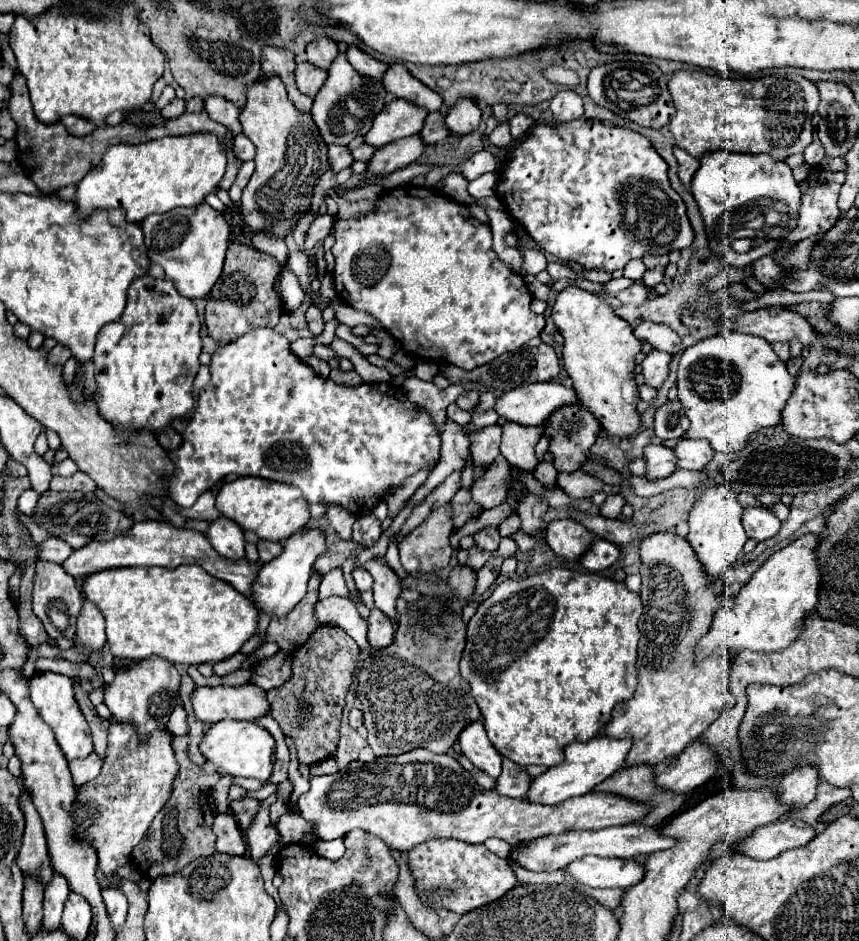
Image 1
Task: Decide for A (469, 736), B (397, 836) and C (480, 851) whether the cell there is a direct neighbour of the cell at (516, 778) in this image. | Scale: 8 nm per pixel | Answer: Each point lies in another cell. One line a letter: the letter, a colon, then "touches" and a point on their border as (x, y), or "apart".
A: touches (501, 769)
B: touches (507, 796)
C: apart

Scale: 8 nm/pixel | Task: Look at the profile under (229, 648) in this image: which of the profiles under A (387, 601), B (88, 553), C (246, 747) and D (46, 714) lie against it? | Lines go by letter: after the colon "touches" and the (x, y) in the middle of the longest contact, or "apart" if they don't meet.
A: apart
B: touches (172, 567)
C: apart
D: apart

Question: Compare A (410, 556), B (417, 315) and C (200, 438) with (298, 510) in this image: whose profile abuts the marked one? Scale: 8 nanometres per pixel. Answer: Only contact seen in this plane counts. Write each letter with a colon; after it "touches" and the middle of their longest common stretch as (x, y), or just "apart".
A: apart
B: apart
C: touches (279, 482)

